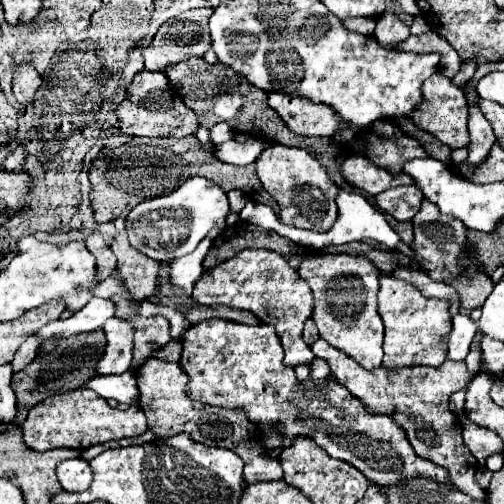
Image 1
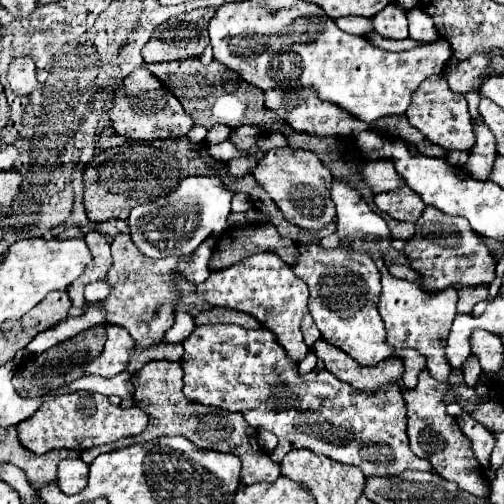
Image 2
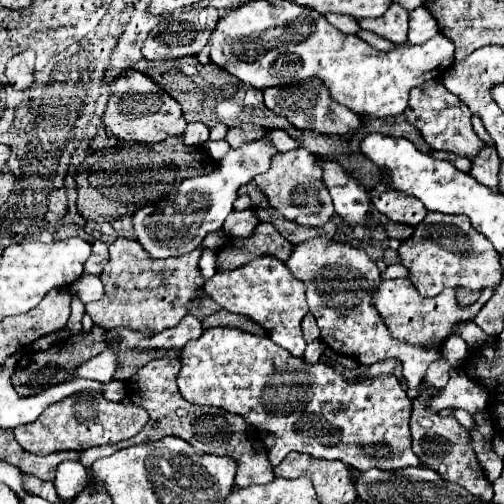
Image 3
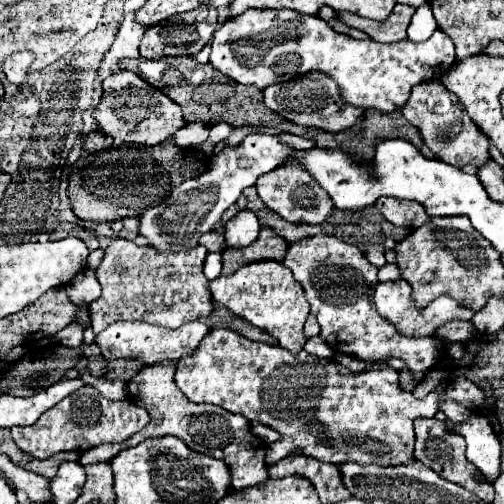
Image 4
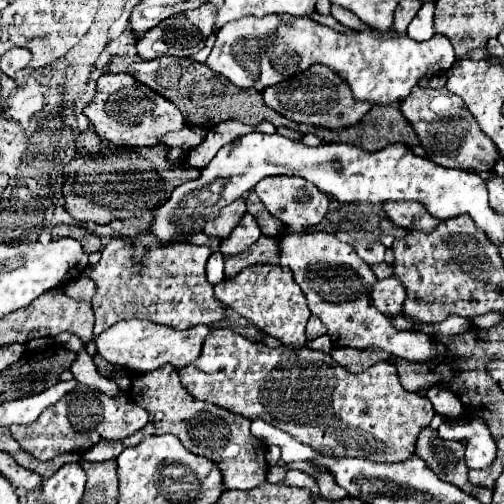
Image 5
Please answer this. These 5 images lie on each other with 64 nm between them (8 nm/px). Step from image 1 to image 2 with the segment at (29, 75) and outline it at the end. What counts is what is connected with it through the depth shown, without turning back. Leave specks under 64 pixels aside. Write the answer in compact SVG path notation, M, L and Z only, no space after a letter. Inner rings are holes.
M30 56L16 58L8 68L8 82L16 96L28 96L36 88L36 66Z

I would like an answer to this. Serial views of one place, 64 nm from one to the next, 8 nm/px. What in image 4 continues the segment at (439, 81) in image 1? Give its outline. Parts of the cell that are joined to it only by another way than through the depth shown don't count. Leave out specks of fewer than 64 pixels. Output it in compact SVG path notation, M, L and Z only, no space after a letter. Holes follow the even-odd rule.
M424 82L412 88L412 94L408 102L402 108L402 114L406 120L420 130L420 136L424 144L434 152L436 160L442 160L452 166L466 166L472 164L476 168L482 168L490 158L490 140L480 132L480 128L472 122L468 112L464 112L464 106L460 100L446 90L440 82Z

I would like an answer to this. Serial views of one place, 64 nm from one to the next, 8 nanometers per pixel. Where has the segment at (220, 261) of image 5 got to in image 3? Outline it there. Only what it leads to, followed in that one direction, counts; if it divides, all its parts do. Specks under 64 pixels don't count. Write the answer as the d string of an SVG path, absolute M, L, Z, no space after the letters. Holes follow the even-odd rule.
M204 250L204 256L200 258L200 272L206 280L212 278L218 272L216 270L216 252L214 250Z

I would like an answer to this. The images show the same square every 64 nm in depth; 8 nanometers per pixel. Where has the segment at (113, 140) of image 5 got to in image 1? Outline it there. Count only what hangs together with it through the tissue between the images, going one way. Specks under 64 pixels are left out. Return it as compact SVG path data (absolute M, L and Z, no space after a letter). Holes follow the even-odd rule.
M148 70L138 72L134 76L132 84L126 88L124 100L116 108L116 116L118 116L120 132L128 134L128 136L182 138L182 136L194 134L194 130L198 128L196 114L190 112L188 108L184 108L184 102L180 100L180 96L176 96L176 92L172 92L172 88L168 88L168 80L166 80L164 72L148 72Z

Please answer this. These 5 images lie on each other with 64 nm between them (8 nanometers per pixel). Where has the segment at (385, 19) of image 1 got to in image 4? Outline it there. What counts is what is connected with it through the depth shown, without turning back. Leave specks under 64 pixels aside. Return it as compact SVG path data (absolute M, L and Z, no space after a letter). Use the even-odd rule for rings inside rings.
M396 4L386 22L374 22L374 20L354 16L354 14L348 14L348 12L338 12L338 18L348 26L366 32L376 42L400 42L400 40L406 38L406 28L408 28L414 12L416 12L414 6Z

